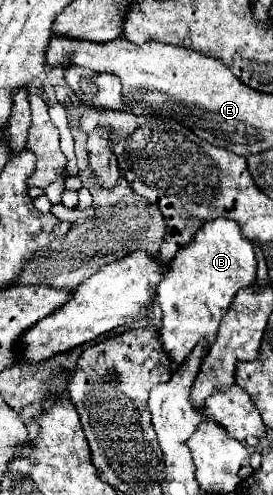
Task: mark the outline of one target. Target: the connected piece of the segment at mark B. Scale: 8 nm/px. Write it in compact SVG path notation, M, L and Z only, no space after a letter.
M211 220L201 226L189 246L183 246L157 288L157 302L163 310L161 344L171 356L171 362L183 364L191 350L199 342L213 344L217 328L225 312L229 310L235 294L241 288L253 286L257 280L257 258L253 244L241 236L239 226L233 220Z

